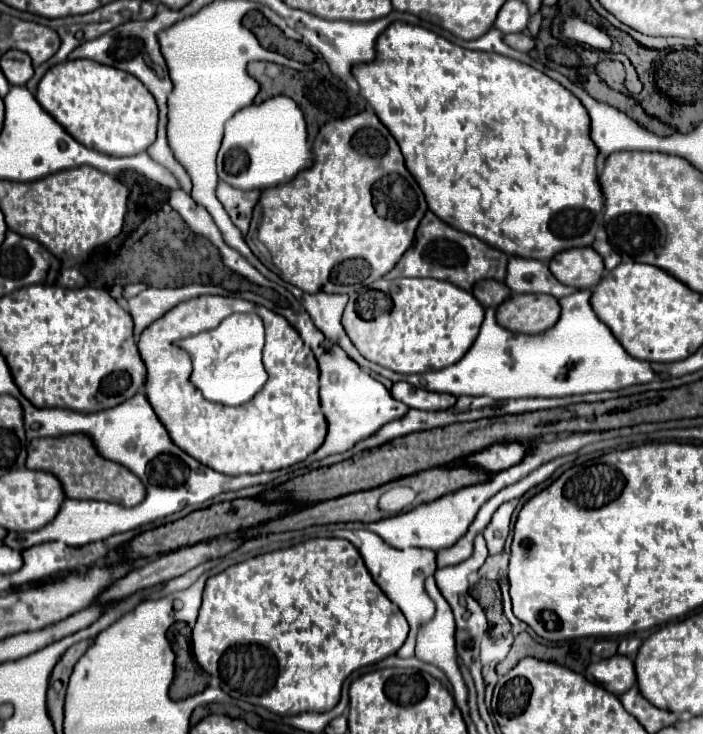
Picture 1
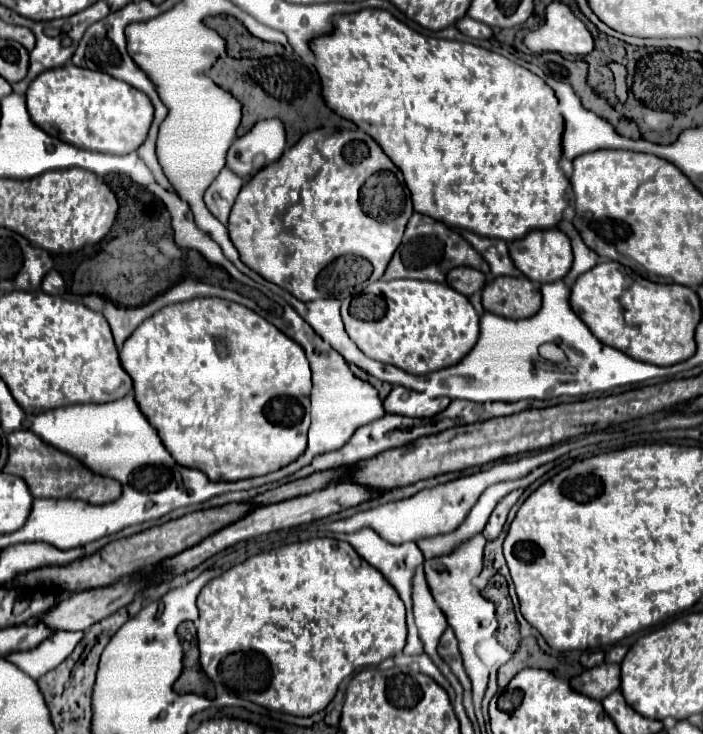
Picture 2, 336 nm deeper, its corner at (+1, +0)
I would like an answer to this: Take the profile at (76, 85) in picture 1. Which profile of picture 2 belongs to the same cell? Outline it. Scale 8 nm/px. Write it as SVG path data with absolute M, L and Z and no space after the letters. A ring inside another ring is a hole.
M71 62L39 74L31 82L25 98L31 120L49 136L95 152L135 152L147 138L153 120L153 104L143 92L105 72L79 68Z

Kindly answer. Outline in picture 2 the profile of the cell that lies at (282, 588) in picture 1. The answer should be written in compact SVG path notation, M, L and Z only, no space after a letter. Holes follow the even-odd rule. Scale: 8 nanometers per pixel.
M313 538L307 542L295 542L295 544L287 544L275 552L263 552L257 554L249 560L245 560L239 566L233 566L231 570L227 570L225 574L221 574L219 578L213 578L211 582L207 582L201 590L201 594L197 597L197 608L199 610L199 618L196 622L197 626L197 644L199 644L199 652L201 652L201 666L205 670L205 674L219 686L225 686L231 694L251 700L267 710L277 710L277 712L285 712L285 714L293 714L293 716L311 716L319 710L323 710L335 696L337 686L343 682L343 678L351 676L357 668L363 666L377 666L381 664L385 658L399 654L405 648L405 638L407 638L407 626L405 626L405 606L399 598L399 594L395 592L395 588L385 580L383 574L377 572L377 568L371 568L371 564L367 564L347 542L335 540L335 538Z

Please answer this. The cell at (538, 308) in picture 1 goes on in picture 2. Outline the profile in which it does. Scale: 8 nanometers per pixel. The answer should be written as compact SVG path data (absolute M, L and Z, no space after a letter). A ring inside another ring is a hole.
M499 276L485 284L481 304L487 312L505 318L529 318L541 308L541 292L525 276Z

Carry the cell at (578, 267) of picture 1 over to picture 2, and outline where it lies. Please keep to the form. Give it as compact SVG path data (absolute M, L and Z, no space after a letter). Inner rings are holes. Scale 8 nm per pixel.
M557 228L515 240L509 244L509 256L521 274L539 284L561 280L573 264L569 238Z

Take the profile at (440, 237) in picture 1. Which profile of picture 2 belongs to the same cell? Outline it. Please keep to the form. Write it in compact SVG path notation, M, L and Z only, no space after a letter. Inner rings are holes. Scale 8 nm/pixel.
M413 214L405 234L403 234L403 242L399 244L399 248L395 250L395 256L391 258L383 280L395 280L395 278L417 278L417 280L431 280L431 282L445 282L445 276L451 268L457 266L471 266L479 272L483 272L489 280L491 270L489 264L481 258L479 252L475 252L471 248L469 242L465 242L457 232L453 232L449 226L445 226L439 220L433 220L431 216L425 214Z

